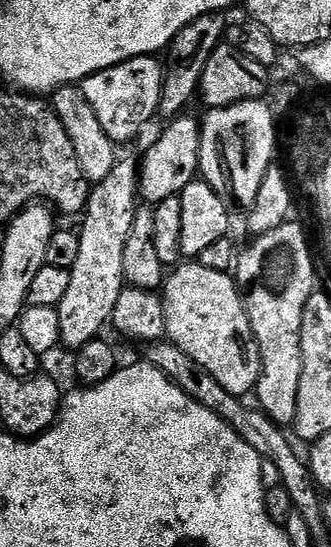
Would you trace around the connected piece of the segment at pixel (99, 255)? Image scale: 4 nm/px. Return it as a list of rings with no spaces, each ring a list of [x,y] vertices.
[[[123,157],[117,160],[107,178],[89,191],[89,205],[83,211],[85,223],[79,229],[79,260],[69,271],[71,284],[67,296],[57,307],[61,346],[75,352],[83,344],[98,337],[104,326],[110,325],[115,312],[115,300],[127,283],[123,276],[123,248],[131,236],[133,221],[139,209],[139,166]]]

